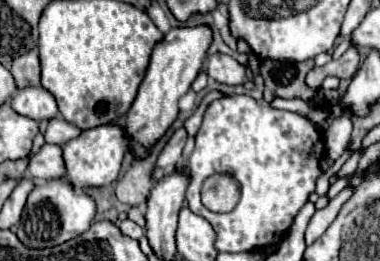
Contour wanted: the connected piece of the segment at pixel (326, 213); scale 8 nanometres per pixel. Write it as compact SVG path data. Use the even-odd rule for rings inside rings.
M346 186L336 198L332 198L326 208L316 210L316 214L312 216L312 220L306 228L306 244L312 244L316 238L320 238L324 234L324 230L332 224L332 220L340 212L342 204L346 204L346 200L350 200L350 186Z

